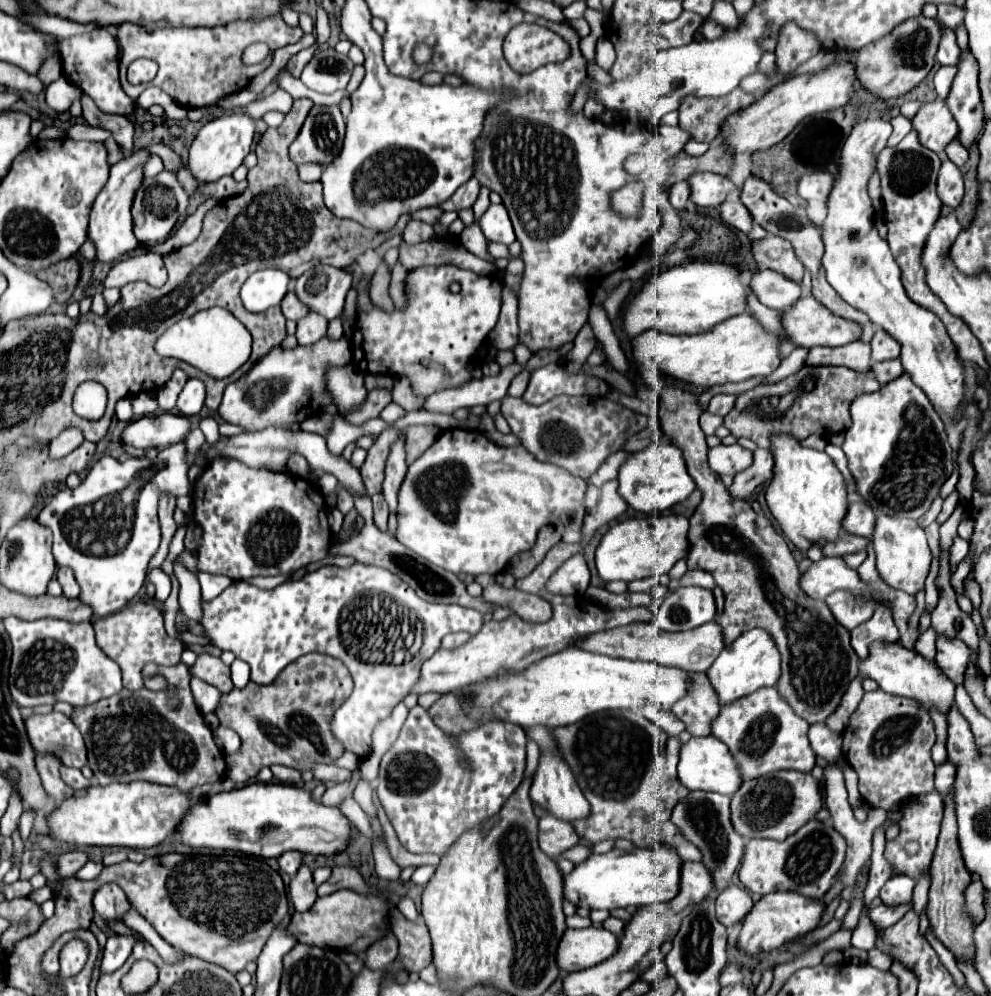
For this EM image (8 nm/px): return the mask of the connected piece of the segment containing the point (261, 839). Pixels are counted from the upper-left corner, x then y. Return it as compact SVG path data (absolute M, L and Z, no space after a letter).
M256 782L196 802L178 828L182 842L188 846L280 858L290 850L314 856L340 854L344 846L348 846L348 838L352 838L354 824L340 812L338 806L324 806L314 800L312 792L306 788L282 782Z

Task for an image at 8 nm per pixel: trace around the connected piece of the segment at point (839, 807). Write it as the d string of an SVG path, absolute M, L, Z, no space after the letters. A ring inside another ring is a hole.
M826 766L824 768L824 788L826 788L826 798L824 800L826 800L828 812L832 816L832 822L834 822L836 830L848 842L848 852L846 852L846 860L844 860L844 866L842 866L844 868L842 880L844 880L844 886L850 886L856 880L856 874L858 874L860 866L870 858L870 852L872 852L872 832L874 832L876 826L880 826L882 822L886 822L886 812L880 810L880 808L876 808L874 814L870 814L870 818L864 824L858 822L854 818L854 814L852 814L850 804L848 804L848 792L846 792L846 786L844 786L844 774L838 768L834 768L834 766Z

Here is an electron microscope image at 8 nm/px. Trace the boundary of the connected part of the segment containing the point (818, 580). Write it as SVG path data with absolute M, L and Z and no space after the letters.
M822 558L802 574L800 588L816 600L824 600L836 590L850 590L854 594L870 594L870 588L860 580L856 570L850 570L842 558Z

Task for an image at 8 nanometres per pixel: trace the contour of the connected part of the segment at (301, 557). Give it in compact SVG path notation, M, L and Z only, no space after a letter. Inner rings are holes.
M214 458L194 482L192 506L194 522L202 528L200 546L196 550L200 572L224 574L232 580L248 580L254 576L276 576L298 570L328 554L330 526L326 520L326 500L318 488L300 476L264 472L260 468L244 466L234 458Z

